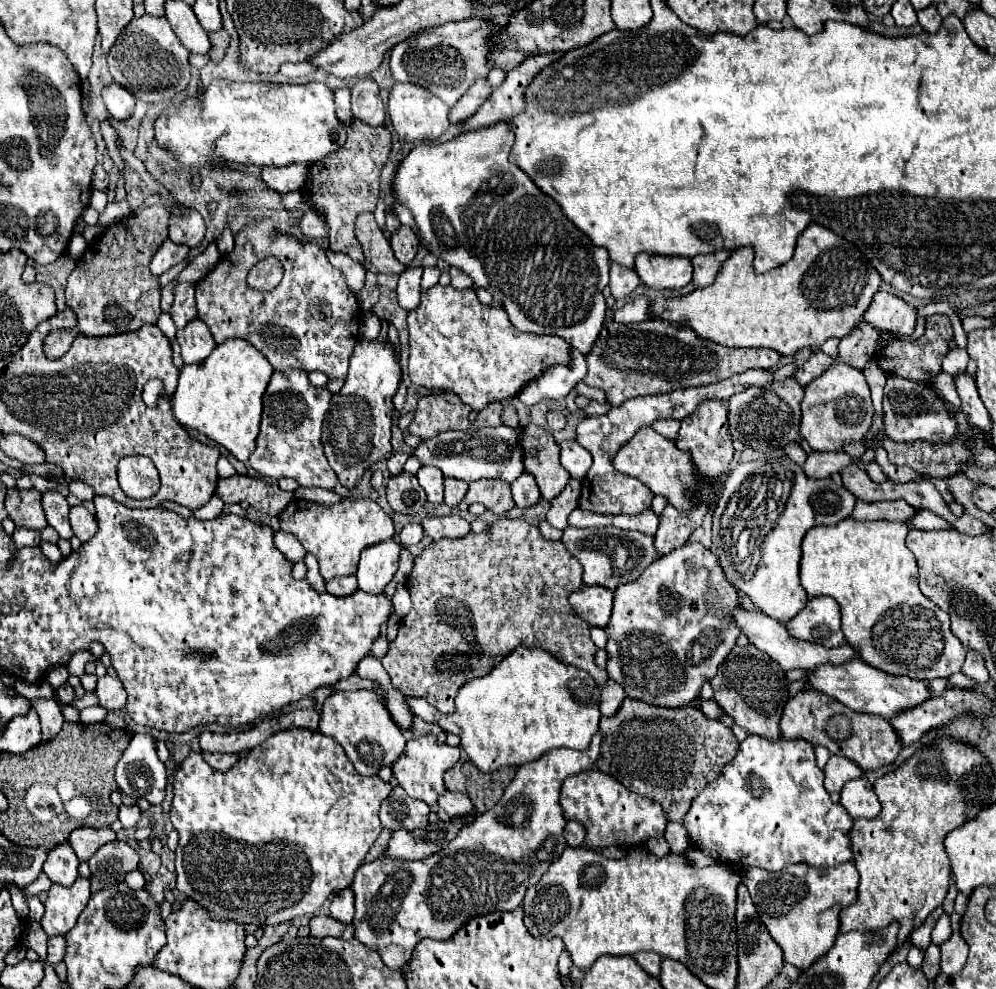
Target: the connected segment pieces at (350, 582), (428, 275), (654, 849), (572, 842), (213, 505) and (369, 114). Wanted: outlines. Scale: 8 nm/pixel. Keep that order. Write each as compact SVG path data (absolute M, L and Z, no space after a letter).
M338 576L326 582L326 592L334 596L348 596L350 592L356 592L356 590L358 590L356 576Z
M436 266L432 268L424 268L424 276L422 276L422 290L428 290L432 286L438 284L438 278L440 278L440 270Z
M660 836L660 838L650 838L648 842L646 842L646 848L654 854L654 856L658 856L658 858L662 858L662 856L666 856L668 852L670 852L670 848L668 848L668 844L666 844L666 840Z
M570 820L564 828L564 836L566 836L566 842L568 846L576 848L576 846L582 846L584 844L584 838L586 838L586 828L574 820Z
M214 494L206 506L194 510L194 518L198 518L198 520L214 520L218 514L222 514L222 506L224 506L224 502Z
M362 78L352 86L352 112L354 118L362 120L368 126L384 124L384 104L380 98L378 84L372 78Z

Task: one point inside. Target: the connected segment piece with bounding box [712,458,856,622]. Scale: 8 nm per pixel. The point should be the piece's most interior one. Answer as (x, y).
(774, 496)

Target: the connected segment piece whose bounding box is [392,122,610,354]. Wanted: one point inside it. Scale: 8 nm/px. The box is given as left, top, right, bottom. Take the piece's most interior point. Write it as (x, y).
(468, 205)

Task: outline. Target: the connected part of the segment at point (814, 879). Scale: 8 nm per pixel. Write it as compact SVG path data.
M842 862L834 868L790 864L778 872L752 866L742 874L742 882L748 886L752 902L770 936L782 948L784 960L798 970L806 970L818 956L832 948L840 926L838 914L844 906L854 904L858 880L860 876L854 862Z

